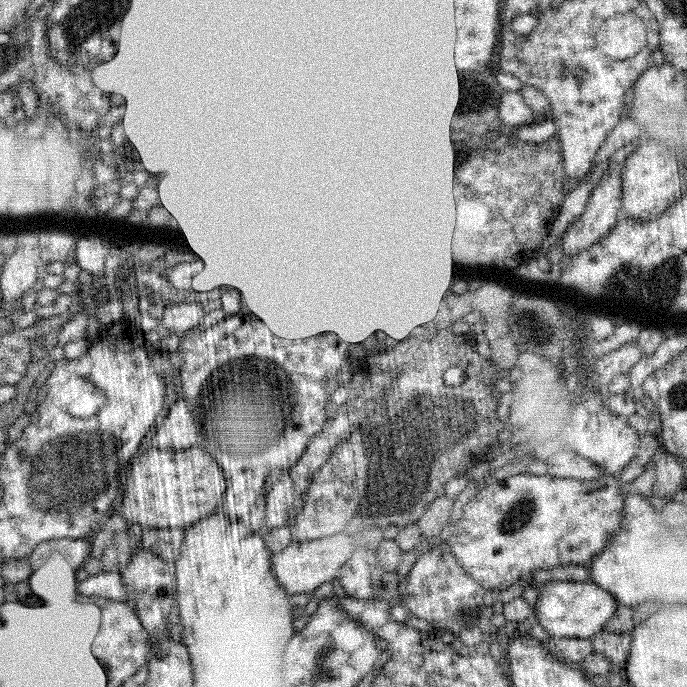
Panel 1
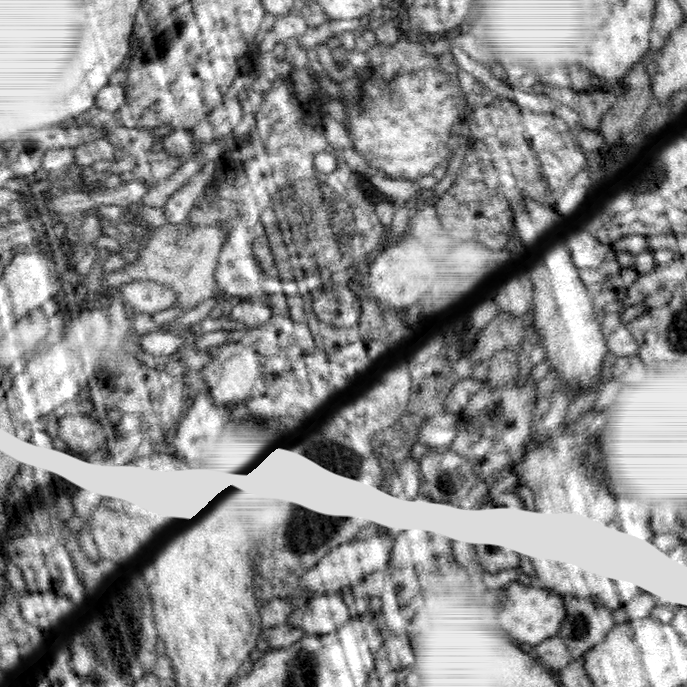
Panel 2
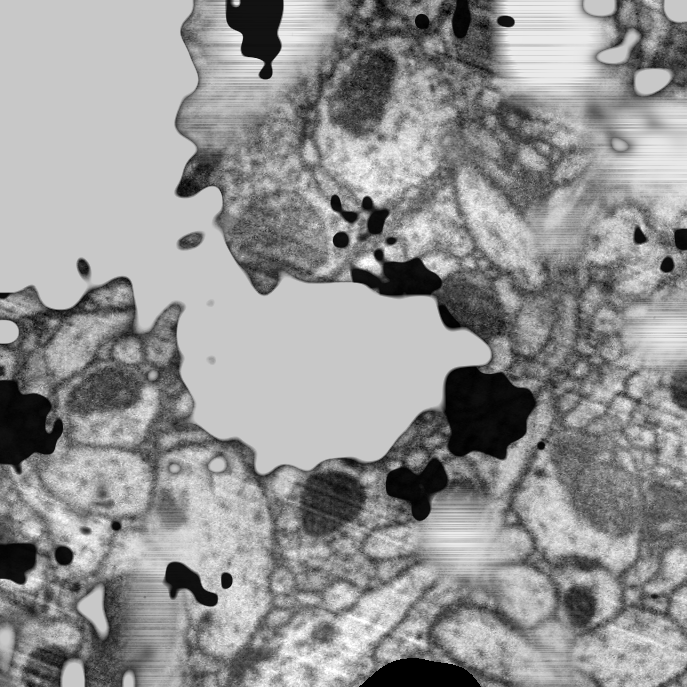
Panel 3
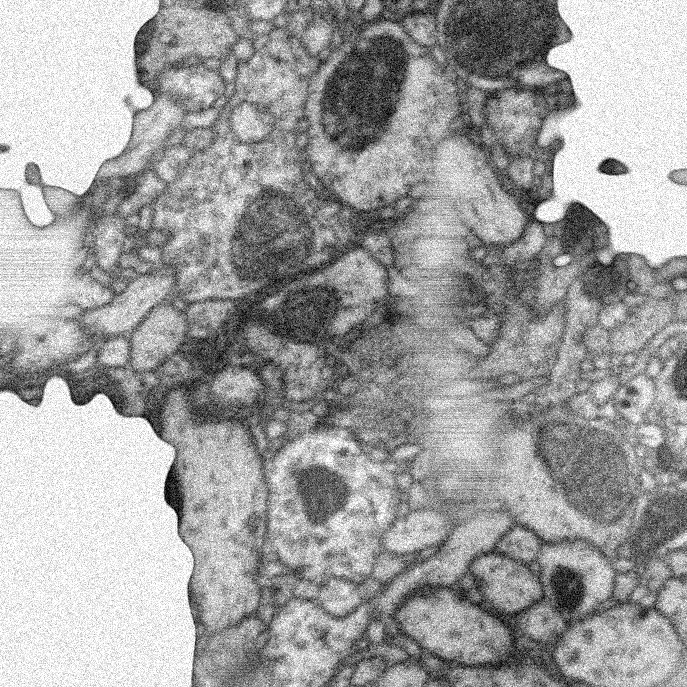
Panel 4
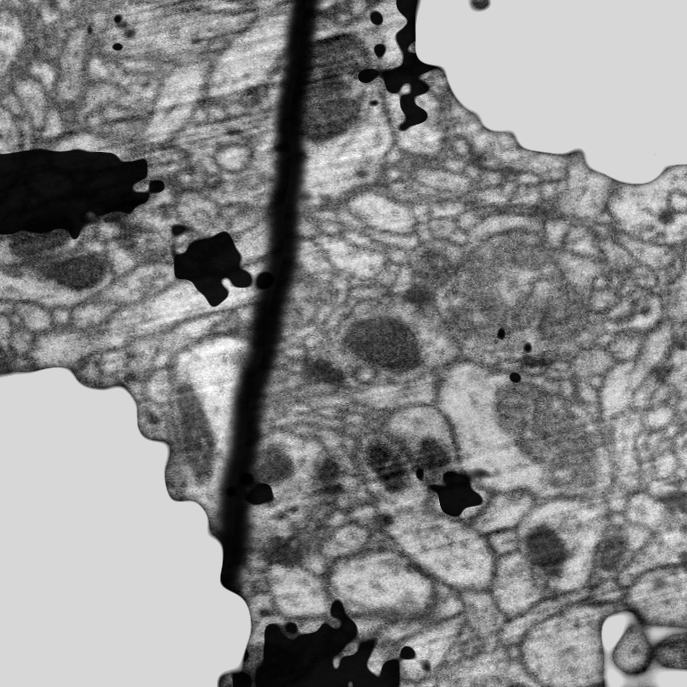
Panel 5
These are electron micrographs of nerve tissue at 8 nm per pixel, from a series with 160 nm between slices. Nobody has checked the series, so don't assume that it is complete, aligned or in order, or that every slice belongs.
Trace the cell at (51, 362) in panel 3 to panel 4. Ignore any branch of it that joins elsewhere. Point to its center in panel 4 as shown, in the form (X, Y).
(121, 317)

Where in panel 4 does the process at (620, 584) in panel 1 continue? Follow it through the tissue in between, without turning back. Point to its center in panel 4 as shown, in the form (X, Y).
(566, 477)

